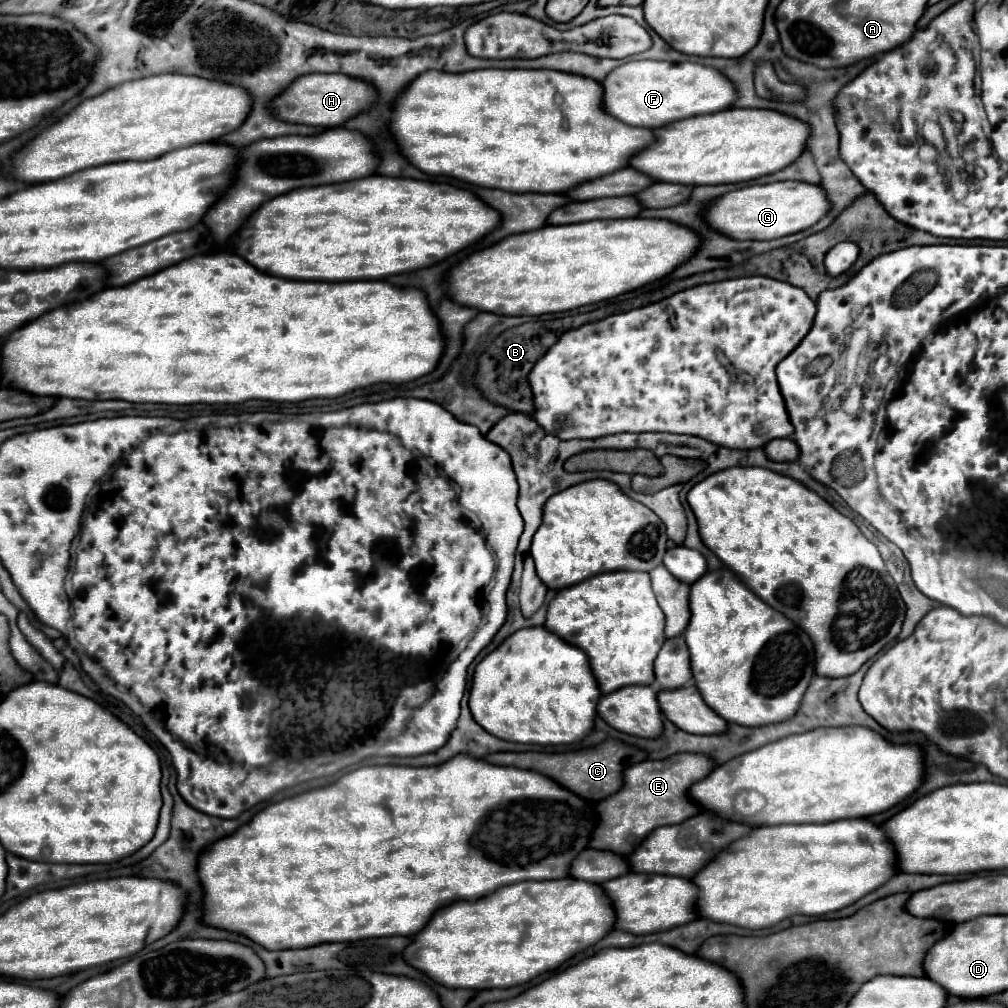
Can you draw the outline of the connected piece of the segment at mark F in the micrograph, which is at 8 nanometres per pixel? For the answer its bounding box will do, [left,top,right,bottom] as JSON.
[602,60,738,128]

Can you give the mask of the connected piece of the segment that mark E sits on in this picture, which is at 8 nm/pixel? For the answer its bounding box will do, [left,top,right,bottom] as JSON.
[590,752,716,856]

